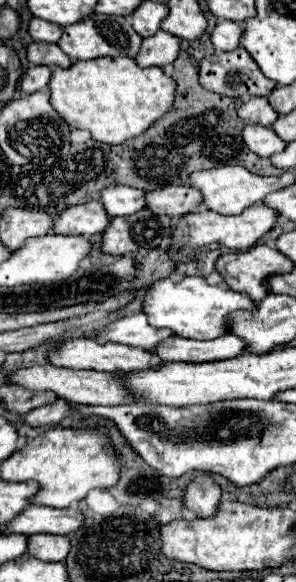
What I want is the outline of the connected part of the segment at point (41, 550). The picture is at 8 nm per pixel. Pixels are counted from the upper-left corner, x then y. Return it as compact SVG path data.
M34 534L28 552L46 562L62 562L70 554L70 538L58 534Z

